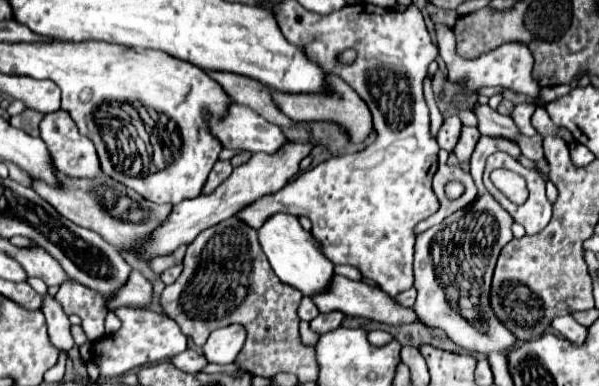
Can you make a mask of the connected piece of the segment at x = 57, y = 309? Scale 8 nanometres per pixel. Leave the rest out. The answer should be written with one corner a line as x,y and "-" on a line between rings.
29,282
41,296
43,296
43,304
41,304
41,312
47,318
47,328
49,328
49,338
57,348
63,350
71,350
73,348
73,338
71,338
71,322
67,318
67,314
63,312
63,306
57,302
55,296
49,294
47,286
43,282

